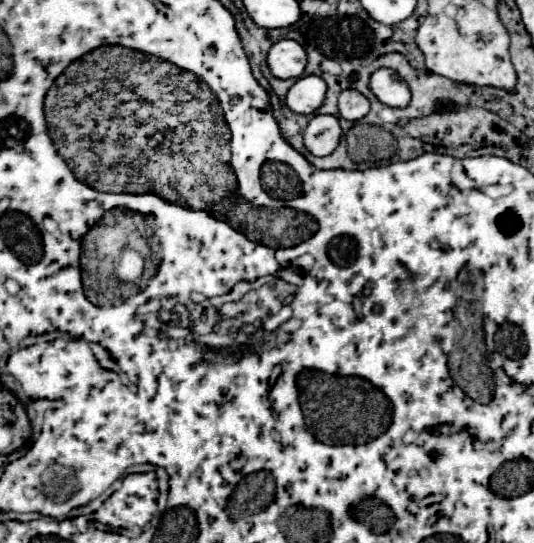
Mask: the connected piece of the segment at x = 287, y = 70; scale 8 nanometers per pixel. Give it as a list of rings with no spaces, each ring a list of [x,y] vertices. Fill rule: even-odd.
[[[282,39],[276,45],[272,45],[268,53],[268,65],[274,77],[278,79],[290,79],[300,77],[306,67],[306,51],[304,47],[294,39]]]

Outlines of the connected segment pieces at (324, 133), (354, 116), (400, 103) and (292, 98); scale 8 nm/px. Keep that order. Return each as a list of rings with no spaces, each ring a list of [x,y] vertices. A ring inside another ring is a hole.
[[[316,115],[304,129],[304,145],[312,155],[324,157],[336,149],[342,127],[336,115]]]
[[[346,89],[344,93],[340,93],[338,111],[340,111],[340,117],[350,119],[350,121],[358,121],[358,119],[362,119],[362,117],[368,115],[370,101],[360,91]]]
[[[378,69],[376,73],[372,73],[370,89],[388,107],[402,109],[408,107],[408,101],[412,99],[408,83],[392,69]]]
[[[306,75],[290,87],[286,105],[294,113],[316,113],[316,109],[324,103],[324,97],[326,97],[324,79],[316,75]]]

